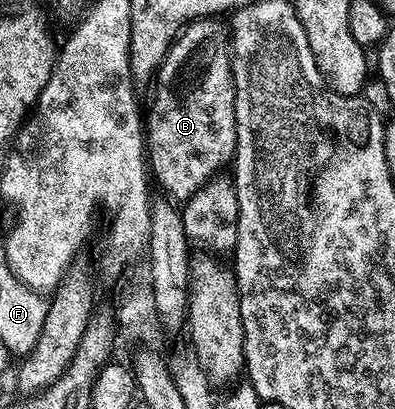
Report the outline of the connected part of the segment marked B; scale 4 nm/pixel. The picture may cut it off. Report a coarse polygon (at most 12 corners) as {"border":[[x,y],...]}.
{"border":[[183,26],[149,157],[179,203],[235,156],[228,26]]}

